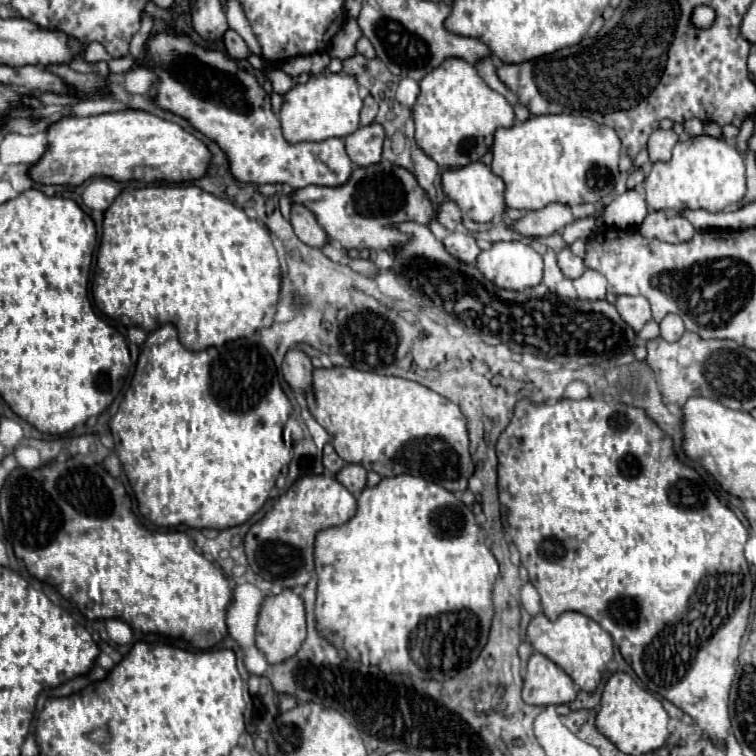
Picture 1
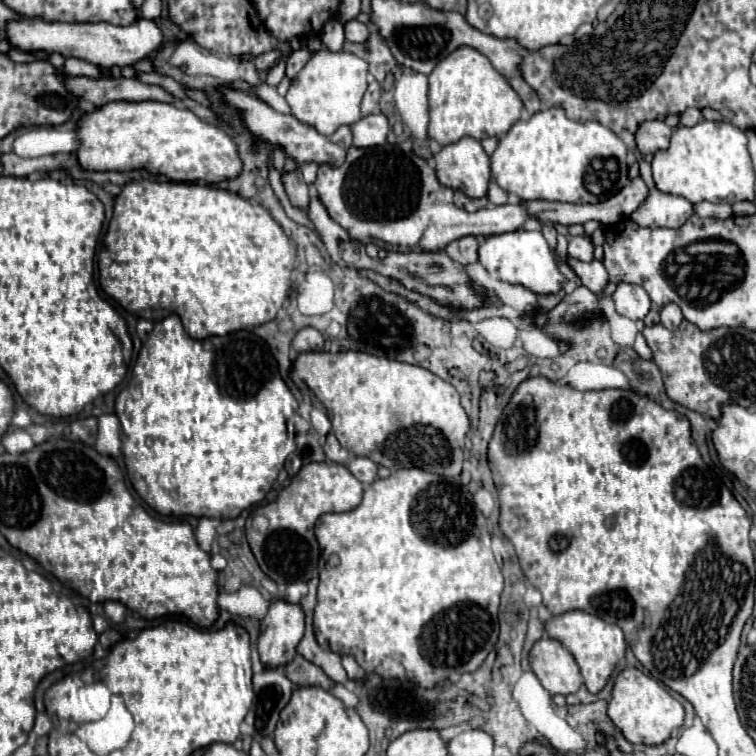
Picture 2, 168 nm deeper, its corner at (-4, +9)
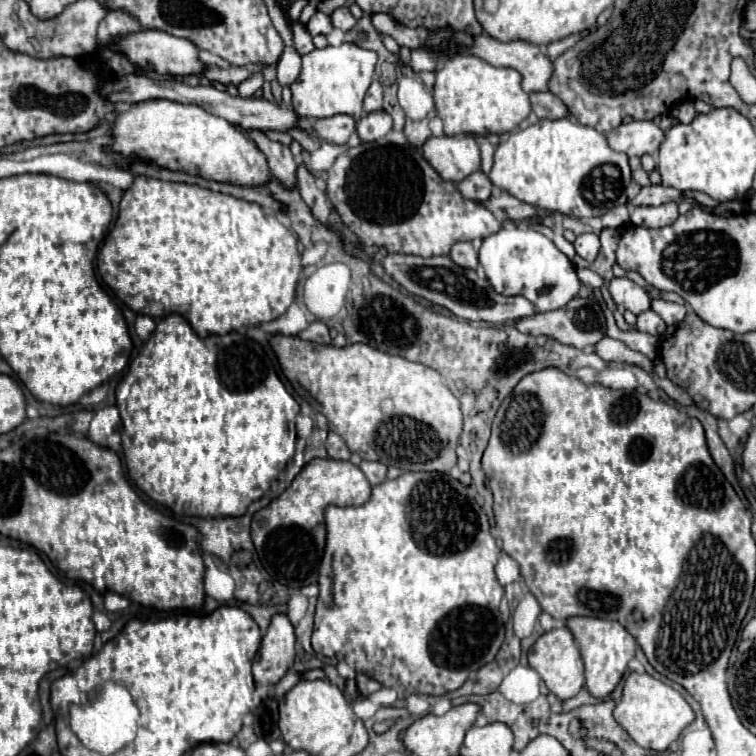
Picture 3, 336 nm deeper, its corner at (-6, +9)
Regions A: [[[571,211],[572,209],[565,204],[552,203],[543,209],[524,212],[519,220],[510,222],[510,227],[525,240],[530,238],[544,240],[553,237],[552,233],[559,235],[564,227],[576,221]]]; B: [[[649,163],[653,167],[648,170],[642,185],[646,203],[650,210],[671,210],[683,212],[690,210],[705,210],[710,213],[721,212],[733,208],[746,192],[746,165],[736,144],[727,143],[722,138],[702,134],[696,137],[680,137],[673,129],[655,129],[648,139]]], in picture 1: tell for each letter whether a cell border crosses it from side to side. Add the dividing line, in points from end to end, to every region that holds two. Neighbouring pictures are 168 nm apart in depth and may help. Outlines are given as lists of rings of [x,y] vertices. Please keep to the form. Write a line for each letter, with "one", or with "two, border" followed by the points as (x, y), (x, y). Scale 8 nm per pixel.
A: one
B: two, border (682, 138), (672, 147), (671, 156), (668, 160), (656, 160), (650, 163)

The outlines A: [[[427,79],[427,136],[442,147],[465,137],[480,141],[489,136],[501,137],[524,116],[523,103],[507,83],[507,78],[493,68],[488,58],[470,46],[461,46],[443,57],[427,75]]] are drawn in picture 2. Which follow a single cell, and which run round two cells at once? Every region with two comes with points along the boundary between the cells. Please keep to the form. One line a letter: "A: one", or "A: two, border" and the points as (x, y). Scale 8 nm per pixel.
A: one

